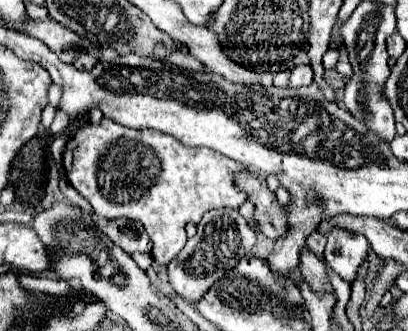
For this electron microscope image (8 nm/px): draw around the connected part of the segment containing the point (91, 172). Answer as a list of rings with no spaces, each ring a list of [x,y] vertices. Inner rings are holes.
[[[102,117],[100,123],[86,123],[66,143],[64,169],[72,187],[92,205],[94,213],[106,219],[132,217],[142,221],[154,243],[154,261],[170,263],[186,245],[186,225],[198,223],[210,209],[232,207],[238,209],[246,201],[246,193],[236,187],[234,175],[240,171],[240,163],[232,161],[206,147],[186,147],[166,133],[152,129],[130,129],[114,123],[110,117]]]

